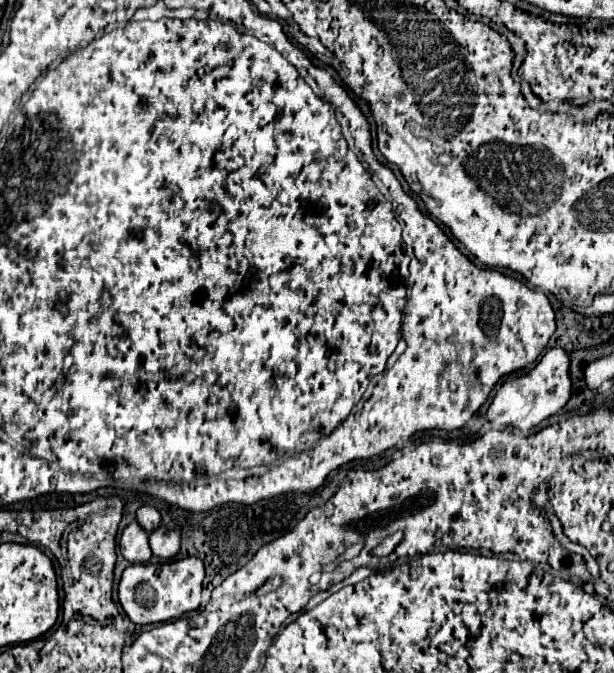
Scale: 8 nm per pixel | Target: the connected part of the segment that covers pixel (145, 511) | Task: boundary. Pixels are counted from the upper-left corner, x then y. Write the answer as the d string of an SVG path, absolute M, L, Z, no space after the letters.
M142 505L136 511L136 521L144 527L144 531L152 533L160 525L160 513L152 505Z

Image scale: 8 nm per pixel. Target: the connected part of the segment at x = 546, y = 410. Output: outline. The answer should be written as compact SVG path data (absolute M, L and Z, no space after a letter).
M560 347L548 349L532 371L528 371L526 375L520 375L520 377L508 377L500 385L500 389L496 391L496 395L488 407L488 413L486 413L488 421L496 429L514 427L520 431L532 431L544 419L558 413L570 399L570 391L572 391L568 365L570 365L570 359L564 349L560 349Z

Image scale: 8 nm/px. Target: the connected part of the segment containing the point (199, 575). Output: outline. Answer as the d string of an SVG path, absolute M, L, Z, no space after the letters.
M198 557L174 559L168 563L130 565L118 583L118 599L126 615L136 625L150 625L176 619L200 607L200 591L204 581L204 563Z

